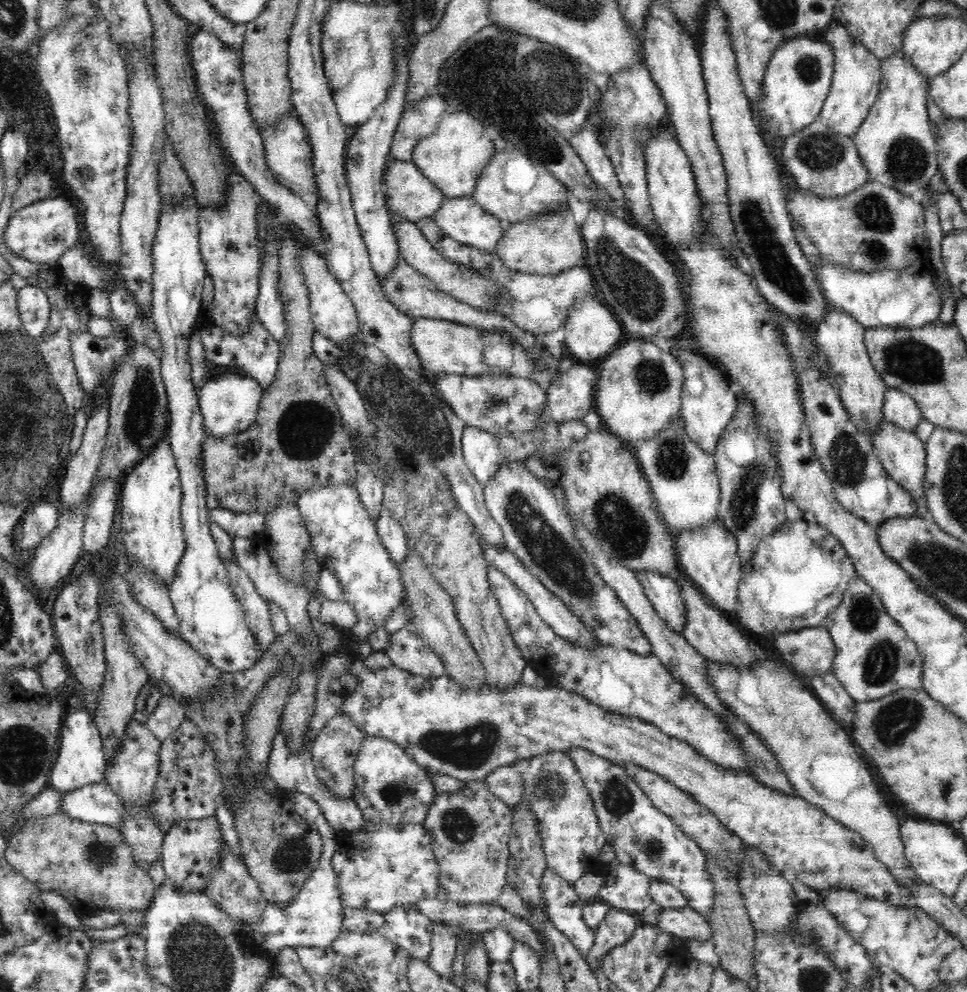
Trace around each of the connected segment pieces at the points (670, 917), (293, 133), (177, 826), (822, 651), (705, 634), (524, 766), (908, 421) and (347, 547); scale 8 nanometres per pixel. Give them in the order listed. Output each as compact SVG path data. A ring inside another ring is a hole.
M689 907L680 909L666 909L654 925L658 929L680 939L713 940L714 931L710 921Z
M288 114L286 118L280 118L278 126L268 126L262 135L264 141L264 157L268 163L268 169L274 173L278 182L292 189L297 195L314 194L318 196L318 187L314 180L313 148L308 141L309 134L305 126L294 114Z
M215 816L174 822L165 834L160 858L166 878L172 881L174 889L203 892L212 869L219 867L221 848L224 845L226 842L223 842L220 825Z
M823 625L774 633L774 648L800 677L832 673L836 645Z
M678 568L669 575L676 579L677 585L681 588L681 597L686 609L686 624L681 630L681 633L688 641L688 644L704 655L706 659L724 663L724 665L750 668L758 658L748 647L746 638L726 618L726 613L710 604L705 596L697 589L697 586L692 581L684 578Z
M552 751L529 759L520 758L493 770L484 781L490 792L512 809L527 803L539 826L548 867L552 867L557 875L573 885L585 874L595 871L600 864L598 856L607 840L588 787L565 752Z
M888 387L885 392L883 413L887 422L911 432L924 420L917 402L909 394L892 387Z
M328 484L304 492L297 507L309 530L317 562L338 577L344 601L357 614L357 623L350 631L358 641L366 640L404 599L401 570L391 561L379 537L376 520L362 503L357 488L350 484Z

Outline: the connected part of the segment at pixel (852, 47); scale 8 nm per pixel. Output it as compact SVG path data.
M834 20L828 25L824 40L832 47L835 70L819 119L834 132L852 137L876 102L882 82L881 61L863 44L853 40L844 25Z

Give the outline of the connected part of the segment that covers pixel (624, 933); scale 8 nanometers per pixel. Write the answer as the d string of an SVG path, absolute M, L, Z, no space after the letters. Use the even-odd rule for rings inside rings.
M611 909L605 920L595 931L595 942L586 960L591 971L596 975L602 957L610 954L612 948L625 944L638 928L640 916L630 911Z

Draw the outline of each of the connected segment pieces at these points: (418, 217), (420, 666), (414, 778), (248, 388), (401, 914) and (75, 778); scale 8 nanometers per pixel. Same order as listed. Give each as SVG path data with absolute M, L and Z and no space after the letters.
M396 159L390 161L382 176L382 190L386 197L386 206L395 214L400 214L401 217L412 223L434 217L436 210L446 199L444 193L420 172L414 161L398 161Z
M404 627L391 633L383 648L398 668L424 678L438 678L447 674L444 663L432 649L415 633Z
M366 737L354 763L356 788L353 798L368 824L422 825L437 792L427 771L400 746L380 737Z
M228 371L207 381L204 388L198 389L198 393L205 435L221 438L233 433L244 433L256 421L263 390L256 379L244 378Z
M403 905L383 914L384 925L379 934L418 960L428 961L432 952L432 938L436 923L413 908Z
M84 708L67 711L61 723L59 753L49 776L49 785L61 792L78 790L86 785L100 782L107 765L100 729Z

